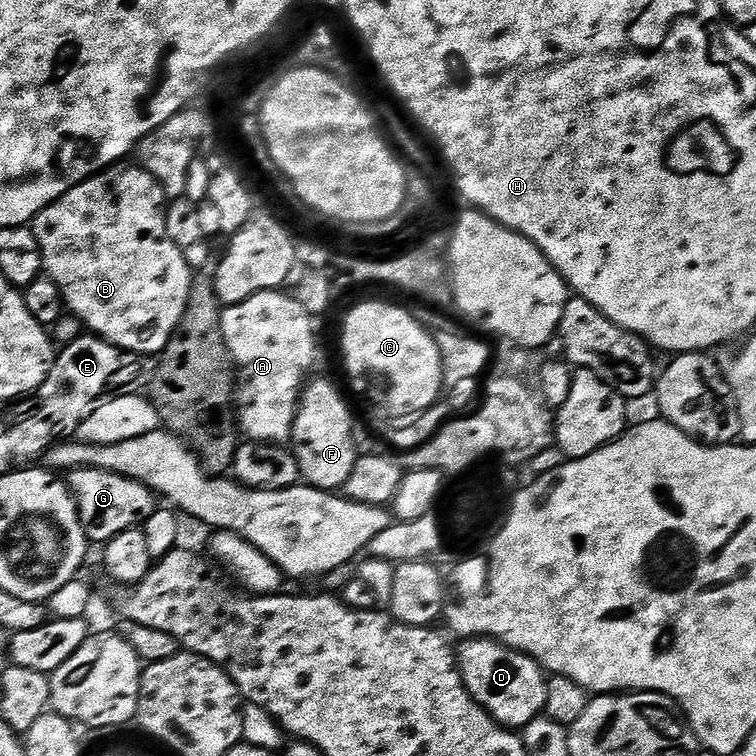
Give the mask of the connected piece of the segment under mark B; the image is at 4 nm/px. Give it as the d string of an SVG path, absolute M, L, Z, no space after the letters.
M121 162L104 169L46 206L30 227L38 238L43 271L58 286L67 311L80 319L89 333L125 352L149 358L164 351L188 305L194 270L166 234L166 197L145 168Z

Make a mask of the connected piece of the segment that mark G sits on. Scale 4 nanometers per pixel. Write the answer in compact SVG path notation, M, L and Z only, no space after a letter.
M74 468L67 473L66 483L72 489L72 496L76 500L76 509L80 515L80 521L85 534L93 545L103 546L113 540L122 530L135 528L141 522L150 518L150 514L158 507L158 497L152 489L137 480L131 480L125 476L119 476L113 472L107 472L101 468Z

